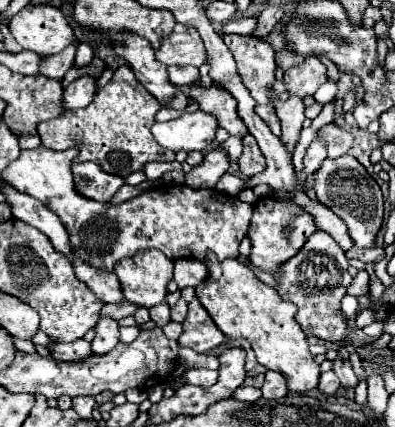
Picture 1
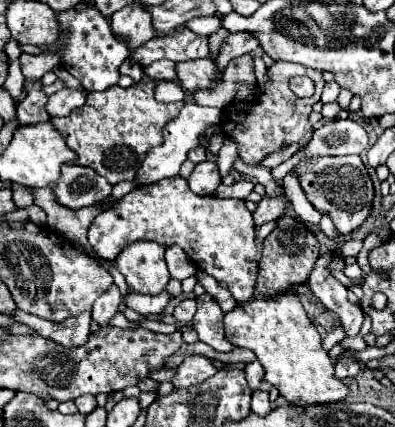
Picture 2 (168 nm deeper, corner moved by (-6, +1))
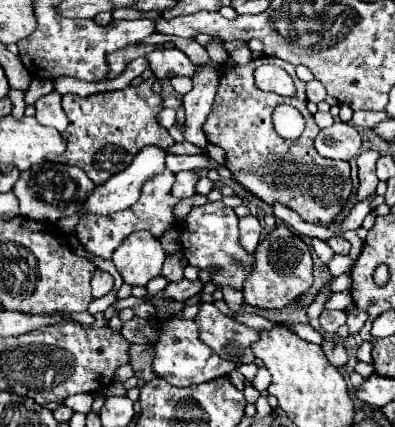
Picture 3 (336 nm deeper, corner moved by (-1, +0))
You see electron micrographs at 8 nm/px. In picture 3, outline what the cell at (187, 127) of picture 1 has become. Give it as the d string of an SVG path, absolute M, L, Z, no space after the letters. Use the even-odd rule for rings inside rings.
M147 145L147 147L143 147L143 149L135 155L133 163L131 163L123 173L117 173L115 177L111 177L111 179L105 181L103 185L97 185L95 193L93 193L91 197L87 197L87 201L85 201L85 205L83 205L81 211L83 211L85 215L107 215L107 213L115 213L115 211L123 211L123 209L131 207L133 203L139 201L139 197L141 197L141 187L145 185L145 181L153 179L155 175L161 175L161 173L167 169L165 157L167 157L167 151L161 149L161 147L157 147L157 145Z

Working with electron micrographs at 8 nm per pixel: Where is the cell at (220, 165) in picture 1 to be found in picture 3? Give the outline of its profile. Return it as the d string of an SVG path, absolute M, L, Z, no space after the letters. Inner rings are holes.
M181 171L175 177L177 177L175 179L175 185L173 185L175 197L179 197L179 199L193 197L195 195L195 185L199 181L199 175L195 171Z

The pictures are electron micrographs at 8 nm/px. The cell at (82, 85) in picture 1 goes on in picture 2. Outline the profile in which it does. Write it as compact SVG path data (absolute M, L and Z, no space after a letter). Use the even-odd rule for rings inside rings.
M62 88L60 92L52 94L46 102L46 112L56 118L56 116L68 116L74 108L80 108L86 100L86 92Z

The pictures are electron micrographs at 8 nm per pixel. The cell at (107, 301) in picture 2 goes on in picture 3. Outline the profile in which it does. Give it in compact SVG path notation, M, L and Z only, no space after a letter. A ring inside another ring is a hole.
M97 269L97 271L95 271L95 277L93 277L93 281L91 281L91 287L93 287L93 297L95 297L95 299L105 297L105 295L113 289L113 277L111 277L107 271Z

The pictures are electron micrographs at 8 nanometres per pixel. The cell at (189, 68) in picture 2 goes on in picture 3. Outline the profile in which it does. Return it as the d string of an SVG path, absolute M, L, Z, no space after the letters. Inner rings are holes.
M155 49L151 53L151 57L147 57L147 61L151 63L151 71L155 73L155 77L159 81L173 79L173 77L183 77L183 75L193 75L195 69L197 69L187 59L187 55L181 53L179 49L165 49L165 51Z

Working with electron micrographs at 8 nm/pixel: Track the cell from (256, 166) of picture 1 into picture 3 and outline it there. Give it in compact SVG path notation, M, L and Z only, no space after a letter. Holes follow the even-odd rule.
M259 57L253 59L249 65L237 65L229 67L223 71L215 105L203 125L203 131L207 133L209 143L219 145L225 149L227 155L227 167L235 173L235 179L255 193L259 199L267 203L283 203L295 213L299 213L305 221L319 225L319 227L329 227L335 223L337 215L343 211L351 191L353 191L353 181L351 181L351 167L345 161L333 161L333 159L323 159L317 149L313 147L313 139L319 131L313 115L307 109L307 93L305 93L305 81L301 81L295 73L295 65L289 65L283 59L277 57ZM259 65L279 65L283 67L295 81L297 95L295 97L281 97L277 93L267 93L261 91L255 85L255 69ZM277 105L293 105L299 109L299 113L305 117L305 131L299 139L283 139L277 135L273 127L273 111Z

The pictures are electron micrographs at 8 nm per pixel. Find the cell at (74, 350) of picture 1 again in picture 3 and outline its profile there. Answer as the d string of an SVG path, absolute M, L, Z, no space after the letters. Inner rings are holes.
M111 291L111 293L109 293L107 297L103 297L103 299L93 299L87 311L89 311L91 315L93 315L93 313L99 313L99 311L103 311L103 309L107 309L111 303L115 303L115 297L117 297L117 295L115 295L115 291Z

